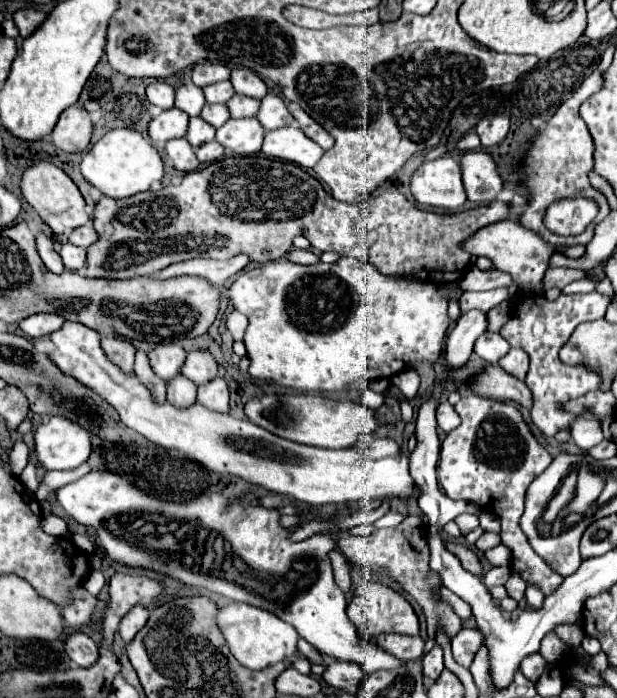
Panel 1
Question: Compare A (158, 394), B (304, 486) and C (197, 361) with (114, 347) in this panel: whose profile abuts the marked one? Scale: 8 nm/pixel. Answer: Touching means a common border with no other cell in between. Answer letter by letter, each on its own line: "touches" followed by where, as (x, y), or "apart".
A: touches (133, 361)
B: touches (110, 360)
C: apart

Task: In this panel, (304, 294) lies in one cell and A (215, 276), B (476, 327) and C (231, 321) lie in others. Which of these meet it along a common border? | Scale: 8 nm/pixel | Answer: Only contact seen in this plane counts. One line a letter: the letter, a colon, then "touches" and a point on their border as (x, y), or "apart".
A: touches (241, 271)
B: touches (446, 338)
C: touches (247, 320)

